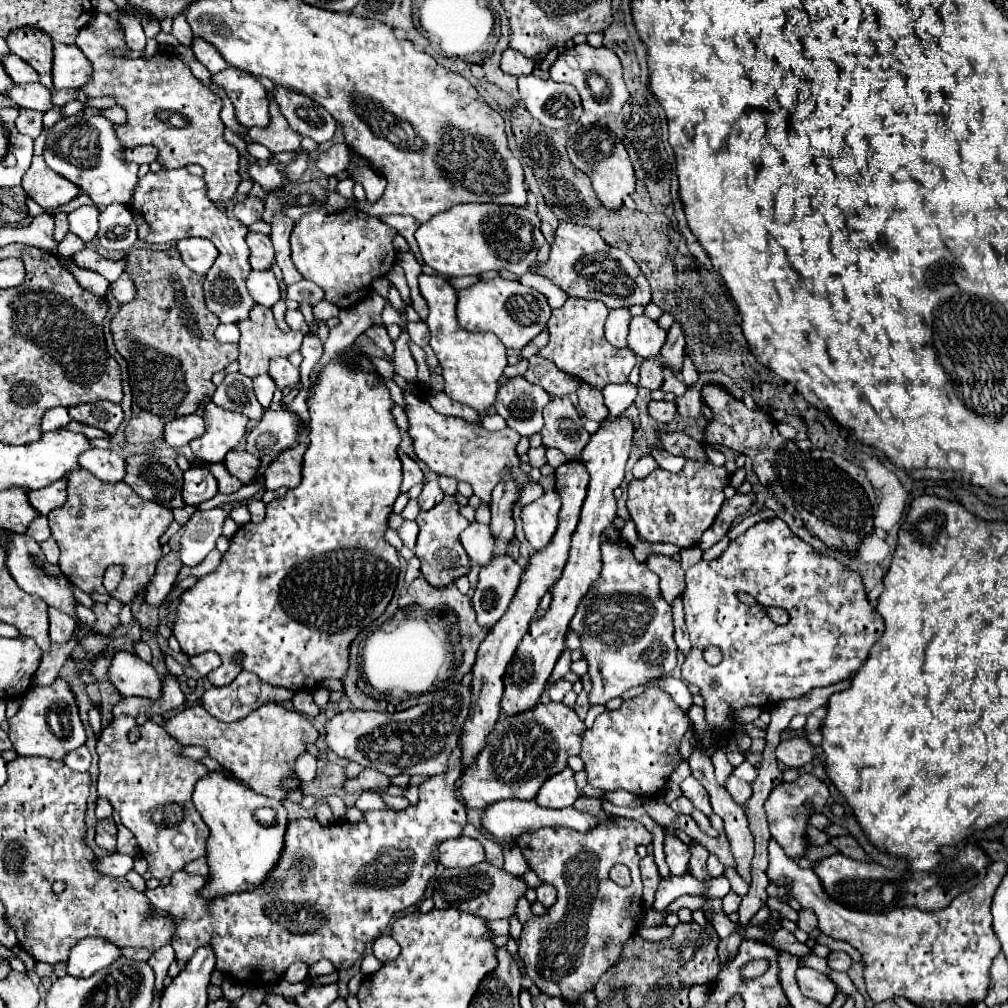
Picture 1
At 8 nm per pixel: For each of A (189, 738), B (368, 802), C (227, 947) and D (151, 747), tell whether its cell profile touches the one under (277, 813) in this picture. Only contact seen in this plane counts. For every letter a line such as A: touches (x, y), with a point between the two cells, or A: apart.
A: touches (261, 794)
B: apart
C: touches (256, 887)
D: touches (198, 811)

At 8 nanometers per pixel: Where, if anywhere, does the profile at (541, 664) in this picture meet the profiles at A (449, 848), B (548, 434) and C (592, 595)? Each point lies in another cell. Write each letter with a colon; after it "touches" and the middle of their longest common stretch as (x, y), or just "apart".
A: apart
B: touches (584, 447)
C: touches (590, 585)

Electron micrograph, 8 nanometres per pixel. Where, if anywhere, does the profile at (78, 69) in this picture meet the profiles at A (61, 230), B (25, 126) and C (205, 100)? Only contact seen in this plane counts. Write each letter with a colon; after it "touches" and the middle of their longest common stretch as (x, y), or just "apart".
A: apart
B: apart
C: touches (88, 60)

